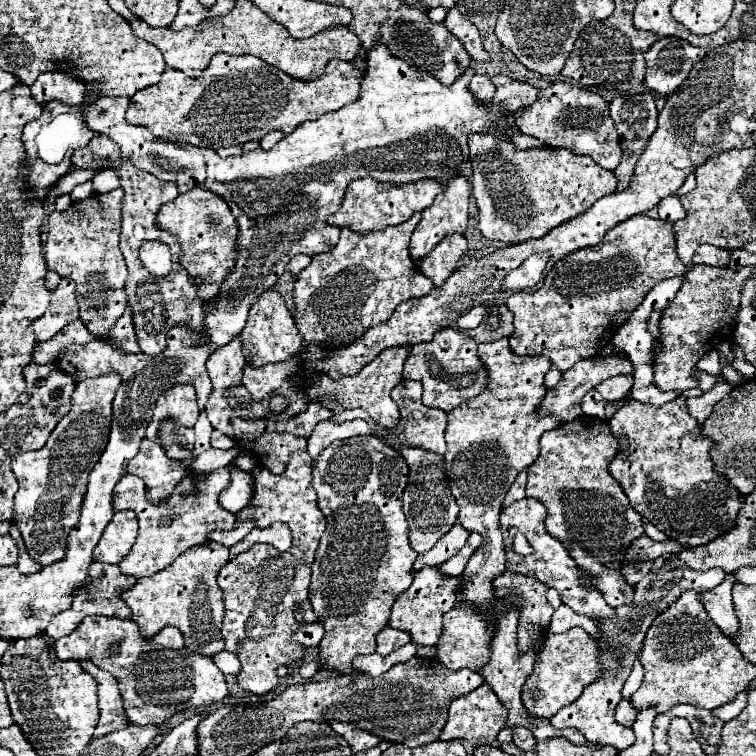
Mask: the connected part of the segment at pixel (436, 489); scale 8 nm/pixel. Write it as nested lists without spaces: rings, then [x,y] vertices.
[[[390,443],[396,451],[404,455],[404,459],[410,465],[410,475],[408,475],[408,485],[404,489],[404,515],[408,519],[408,529],[410,529],[410,545],[416,553],[426,553],[436,545],[436,541],[450,531],[450,527],[456,523],[458,517],[458,505],[448,489],[448,479],[444,471],[444,457],[422,451],[422,449],[410,449],[404,445],[394,445]]]

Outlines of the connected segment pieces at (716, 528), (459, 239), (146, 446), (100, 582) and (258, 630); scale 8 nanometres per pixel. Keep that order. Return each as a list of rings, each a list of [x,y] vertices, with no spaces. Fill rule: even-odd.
[[[682,395],[664,405],[650,405],[650,403],[642,403],[636,399],[628,399],[612,415],[608,425],[616,437],[624,435],[630,443],[628,455],[616,455],[612,459],[610,475],[614,475],[614,479],[622,485],[630,505],[644,517],[644,521],[656,525],[670,539],[678,541],[684,547],[704,545],[734,525],[736,513],[742,507],[744,495],[740,495],[726,481],[726,477],[714,471],[712,461],[708,457],[708,449],[712,447],[712,443],[710,439],[700,435],[702,427],[698,427],[696,419],[692,419],[686,413],[686,403]]]
[[[448,235],[428,257],[422,259],[420,273],[426,275],[436,287],[440,287],[448,279],[448,275],[458,267],[458,261],[466,251],[468,241],[464,235]]]
[[[144,439],[140,443],[138,455],[128,463],[128,473],[142,477],[150,489],[148,499],[158,503],[170,495],[174,485],[188,473],[188,467],[166,457],[164,449],[158,443]]]
[[[94,561],[94,563],[90,565],[90,573],[88,573],[88,575],[90,575],[92,581],[90,581],[84,589],[80,589],[80,591],[74,593],[74,603],[72,603],[72,607],[70,607],[68,611],[64,611],[60,617],[52,619],[50,625],[46,627],[46,633],[48,633],[54,641],[60,639],[60,637],[64,637],[64,635],[70,635],[70,633],[78,627],[78,623],[80,623],[84,617],[88,617],[88,615],[106,615],[106,617],[116,615],[116,617],[120,617],[120,619],[130,619],[130,609],[126,607],[126,603],[124,603],[124,599],[122,599],[122,591],[124,591],[124,589],[130,589],[130,587],[136,583],[136,579],[122,575],[122,571],[120,571],[118,565],[108,565],[108,563],[98,563],[98,561]]]
[[[306,451],[292,453],[284,475],[274,475],[265,467],[256,465],[253,478],[254,497],[242,511],[236,513],[236,523],[254,519],[258,527],[264,527],[262,519],[266,519],[266,525],[284,521],[292,531],[292,547],[288,551],[278,551],[268,543],[252,545],[248,553],[240,553],[220,569],[218,585],[224,593],[226,607],[222,621],[222,639],[226,643],[224,649],[234,651],[242,665],[238,673],[238,685],[244,691],[262,695],[276,687],[278,665],[298,661],[304,655],[304,647],[292,639],[292,633],[298,627],[294,615],[296,607],[300,607],[306,623],[316,621],[308,599],[308,585],[314,551],[326,527],[326,519],[318,509],[316,491],[310,483],[312,459]],[[238,641],[242,641],[242,649],[236,649]]]

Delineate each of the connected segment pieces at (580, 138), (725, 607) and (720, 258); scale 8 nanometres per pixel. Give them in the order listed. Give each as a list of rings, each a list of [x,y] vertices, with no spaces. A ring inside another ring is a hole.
[[[566,81],[552,83],[550,87],[540,89],[538,99],[530,107],[516,111],[514,119],[522,133],[538,137],[548,147],[562,147],[576,155],[588,155],[608,171],[614,171],[616,159],[622,159],[620,137],[616,137],[618,131],[608,115],[608,103],[598,93],[590,93],[584,87]]]
[[[728,573],[726,579],[718,587],[714,587],[714,591],[700,591],[698,593],[712,623],[728,637],[734,635],[738,629],[738,619],[734,615],[732,597],[730,597],[732,585],[734,585],[734,573]]]
[[[702,245],[694,253],[692,261],[702,265],[712,265],[712,267],[726,267],[730,261],[730,251],[722,251],[720,247],[714,247],[714,245]]]

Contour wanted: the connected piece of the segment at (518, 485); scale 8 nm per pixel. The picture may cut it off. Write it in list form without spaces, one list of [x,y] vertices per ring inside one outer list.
[[[526,469],[524,471],[520,471],[518,473],[518,477],[516,477],[516,481],[510,485],[510,489],[508,489],[508,493],[506,493],[506,497],[504,497],[504,503],[502,503],[502,507],[506,509],[508,505],[512,505],[514,501],[518,501],[518,499],[524,499],[526,495],[524,495],[524,487],[526,487]]]

